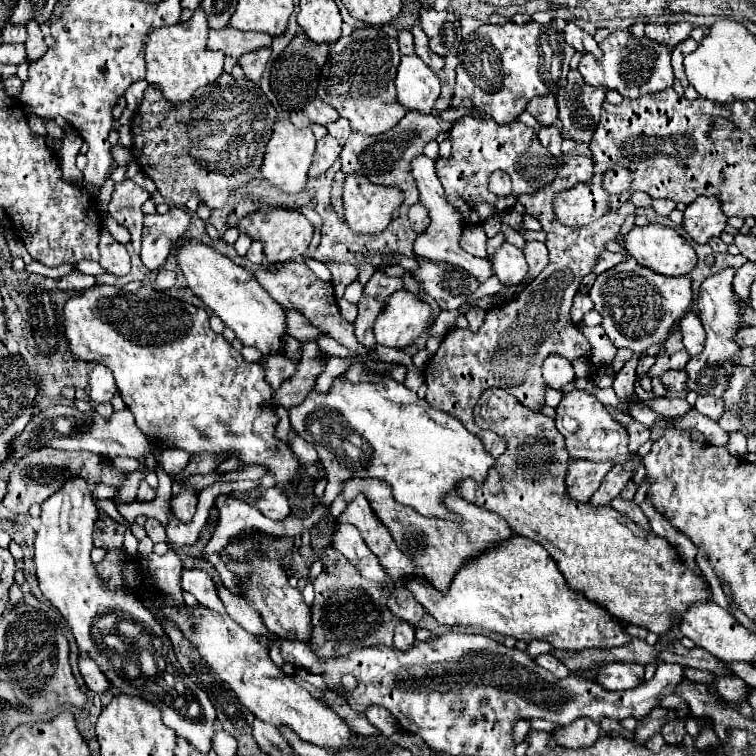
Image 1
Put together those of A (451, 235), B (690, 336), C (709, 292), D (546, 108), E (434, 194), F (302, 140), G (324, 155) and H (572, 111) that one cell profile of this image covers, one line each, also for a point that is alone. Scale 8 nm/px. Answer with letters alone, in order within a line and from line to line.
A E
B
C
D
F
G
H

